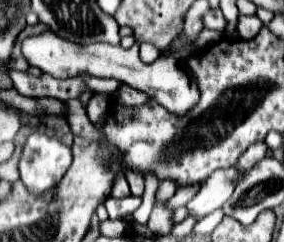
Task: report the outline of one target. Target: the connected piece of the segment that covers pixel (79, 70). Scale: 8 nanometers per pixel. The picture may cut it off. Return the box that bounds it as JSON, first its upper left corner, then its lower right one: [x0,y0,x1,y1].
[21,31,197,115]

